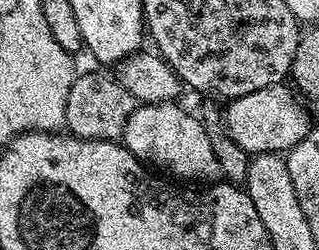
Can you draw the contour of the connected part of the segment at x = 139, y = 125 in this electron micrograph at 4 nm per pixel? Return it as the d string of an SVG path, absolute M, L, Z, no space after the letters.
M162 101L159 105L139 104L128 119L120 141L126 150L147 166L159 165L171 173L169 176L183 177L186 183L214 183L222 177L220 163L212 151L206 129L197 116L185 113L181 104Z

